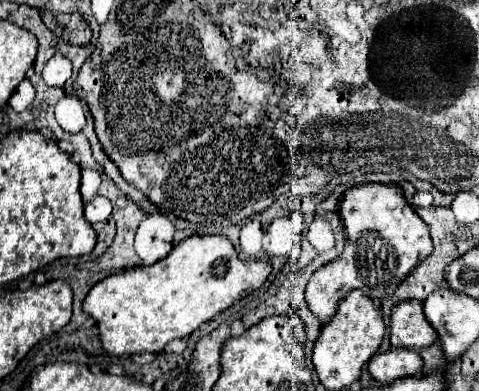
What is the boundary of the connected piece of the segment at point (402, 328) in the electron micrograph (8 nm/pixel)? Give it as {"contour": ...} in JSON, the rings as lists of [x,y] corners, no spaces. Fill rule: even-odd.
{"contour":[[[410,299],[408,303],[398,303],[396,307],[392,307],[390,341],[396,349],[406,347],[414,351],[430,347],[434,341],[438,341],[436,329],[424,317],[422,303]]]}

